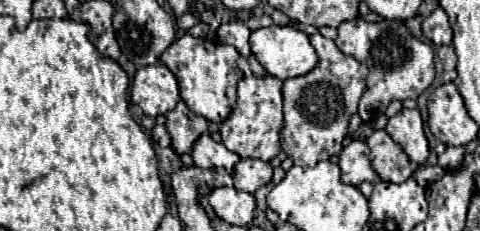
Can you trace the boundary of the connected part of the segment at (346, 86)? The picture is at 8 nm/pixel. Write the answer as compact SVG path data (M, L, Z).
M322 34L310 36L318 54L318 64L312 72L284 80L284 124L280 130L282 150L298 166L316 166L330 156L342 152L342 140L348 132L350 118L358 112L358 100L366 88L366 66L338 50L334 40Z

